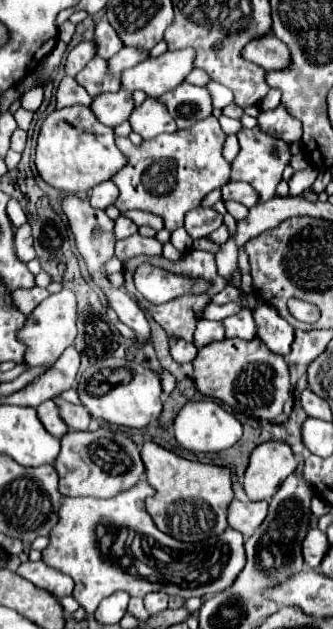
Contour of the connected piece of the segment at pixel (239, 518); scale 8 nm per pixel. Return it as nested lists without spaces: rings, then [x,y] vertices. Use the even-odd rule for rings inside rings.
[[[232,501],[228,509],[228,525],[242,535],[252,535],[258,525],[264,521],[268,513],[268,501],[258,501],[258,503],[242,503],[242,501]]]

